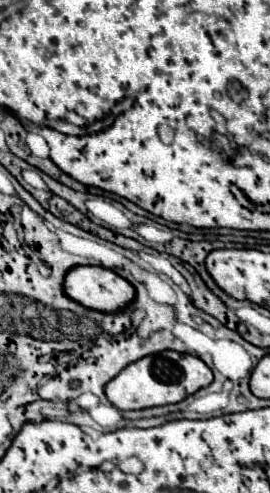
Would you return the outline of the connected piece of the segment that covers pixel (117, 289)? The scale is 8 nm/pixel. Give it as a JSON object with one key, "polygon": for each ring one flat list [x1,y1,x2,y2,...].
{"polygon":[[99,265,71,267,63,279,63,291,79,305,101,313,119,313,135,299,135,287,127,279]]}

